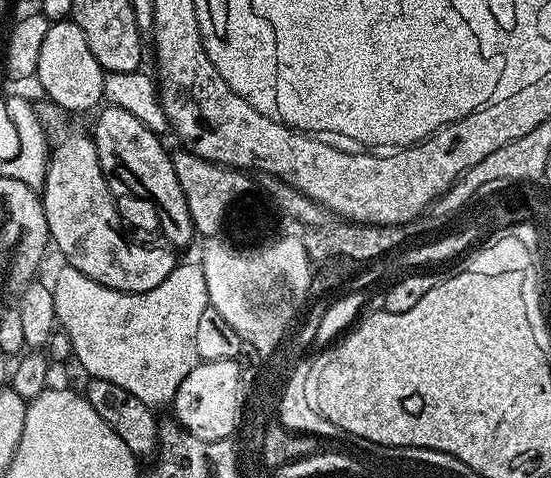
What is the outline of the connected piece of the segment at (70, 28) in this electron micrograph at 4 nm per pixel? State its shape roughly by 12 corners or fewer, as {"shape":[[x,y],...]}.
{"shape":[[73,20],[50,23],[36,82],[60,109],[93,111],[107,73]]}

